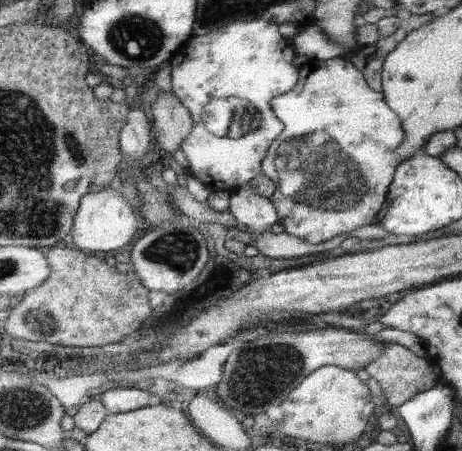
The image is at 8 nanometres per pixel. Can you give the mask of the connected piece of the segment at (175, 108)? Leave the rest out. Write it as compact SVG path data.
M160 92L152 105L155 137L159 145L171 154L181 149L182 143L193 132L195 121L189 109L172 92Z

